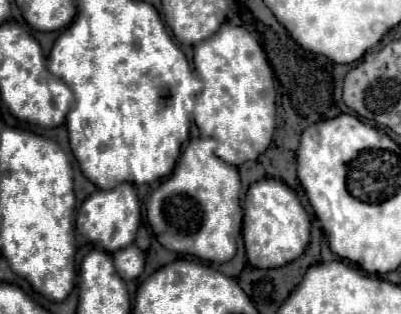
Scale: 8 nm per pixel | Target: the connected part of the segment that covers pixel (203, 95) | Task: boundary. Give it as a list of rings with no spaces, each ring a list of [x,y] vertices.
[[[223,23],[213,37],[195,45],[193,67],[189,65],[189,69],[197,79],[203,81],[203,91],[197,94],[191,111],[191,127],[187,141],[200,136],[215,139],[215,153],[231,165],[241,165],[245,161],[257,159],[269,147],[275,131],[275,79],[259,41],[247,29]]]

